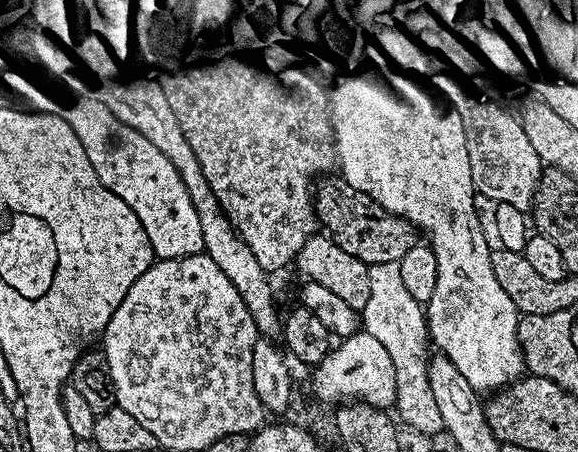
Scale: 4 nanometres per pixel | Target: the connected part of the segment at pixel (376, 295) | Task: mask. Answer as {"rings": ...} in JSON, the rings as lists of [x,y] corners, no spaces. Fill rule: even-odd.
{"rings":[[[398,263],[376,264],[368,272],[368,304],[360,312],[361,329],[368,336],[376,336],[388,356],[392,356],[392,368],[396,368],[396,403],[397,417],[415,426],[418,430],[426,430],[430,426],[430,418],[435,424],[441,423],[442,417],[432,396],[432,388],[428,380],[428,331],[424,317],[423,303],[416,301],[404,288],[404,279],[400,277]]]}

